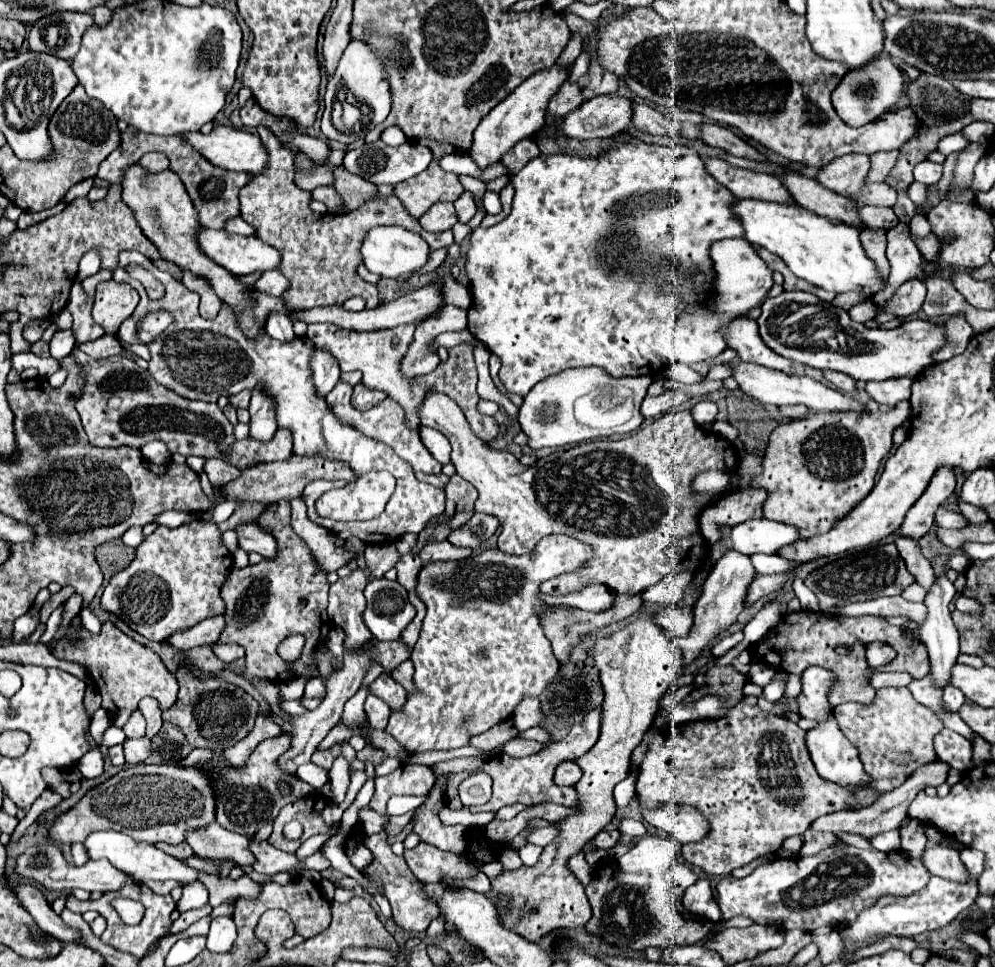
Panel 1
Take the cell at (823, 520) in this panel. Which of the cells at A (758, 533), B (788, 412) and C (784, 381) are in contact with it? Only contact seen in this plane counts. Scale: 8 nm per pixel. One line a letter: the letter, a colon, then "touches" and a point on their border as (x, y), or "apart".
A: touches (784, 523)
B: touches (798, 418)
C: touches (839, 411)

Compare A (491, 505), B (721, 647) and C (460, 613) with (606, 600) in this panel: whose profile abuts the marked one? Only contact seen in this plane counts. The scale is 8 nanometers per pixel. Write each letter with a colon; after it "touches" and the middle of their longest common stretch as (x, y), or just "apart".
A: touches (579, 590)
B: apart
C: touches (546, 601)

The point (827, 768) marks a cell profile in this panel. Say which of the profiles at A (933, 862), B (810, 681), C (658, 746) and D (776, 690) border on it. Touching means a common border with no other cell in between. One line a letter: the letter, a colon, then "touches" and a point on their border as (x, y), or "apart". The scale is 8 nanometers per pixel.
A: apart
B: touches (823, 719)
C: touches (809, 755)
D: apart

